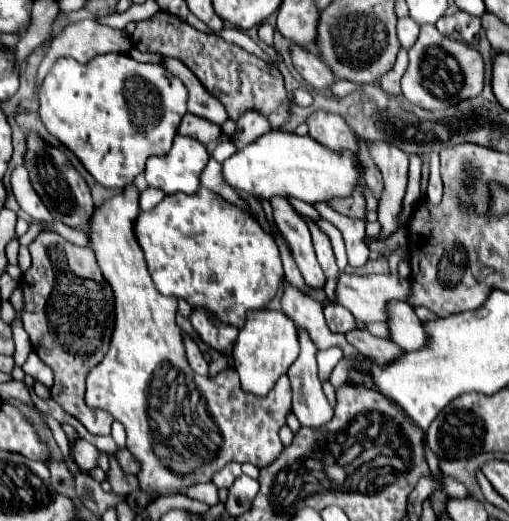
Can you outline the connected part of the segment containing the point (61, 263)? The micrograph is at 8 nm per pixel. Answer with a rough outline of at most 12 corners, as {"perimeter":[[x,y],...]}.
{"perimeter":[[41,232],[21,320],[55,372],[51,398],[91,434],[85,404],[109,350],[113,290],[91,248]]}

